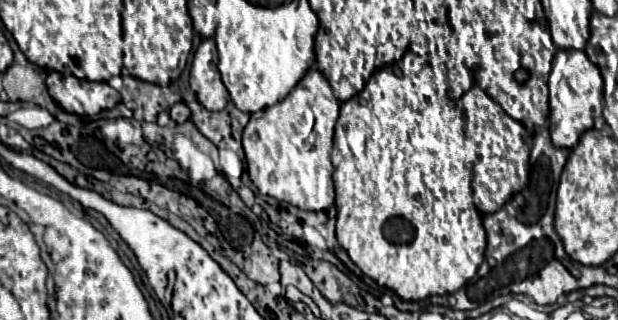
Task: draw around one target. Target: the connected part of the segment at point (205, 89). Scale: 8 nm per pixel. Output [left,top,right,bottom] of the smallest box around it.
[190,39,231,111]

